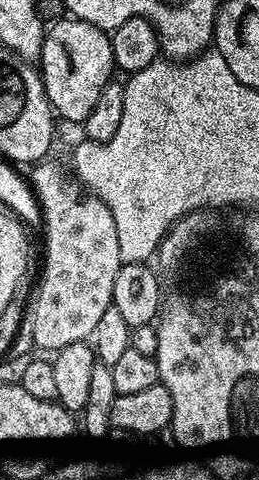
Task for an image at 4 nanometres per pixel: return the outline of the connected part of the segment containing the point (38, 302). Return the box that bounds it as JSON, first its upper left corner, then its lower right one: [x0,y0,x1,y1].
[28,161,123,353]

